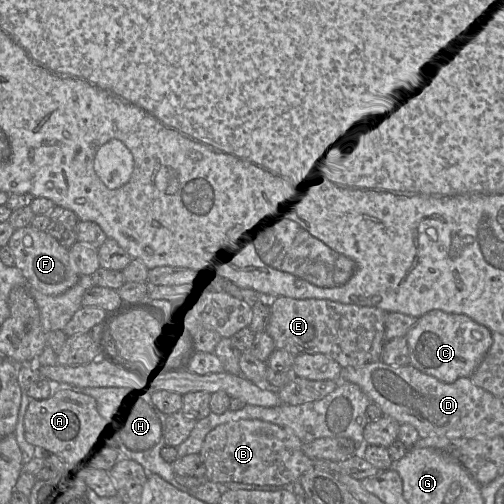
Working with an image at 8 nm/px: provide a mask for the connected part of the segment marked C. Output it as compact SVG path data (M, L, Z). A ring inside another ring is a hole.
M432 310L422 315L405 337L409 349L410 365L447 384L461 377L470 377L493 343L492 331L487 327L475 322L467 315L446 313L442 310Z

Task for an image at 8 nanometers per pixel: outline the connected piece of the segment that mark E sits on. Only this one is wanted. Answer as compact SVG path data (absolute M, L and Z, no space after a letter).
M277 297L270 299L271 319L266 329L277 349L293 355L321 353L338 362L341 367L361 367L380 360L385 340L387 312L369 306L344 304L326 299L294 299Z

